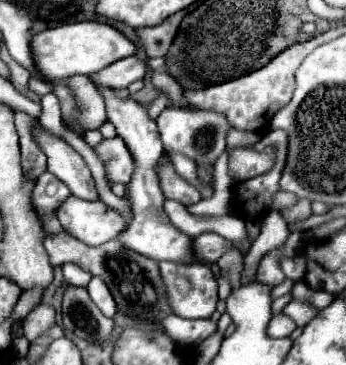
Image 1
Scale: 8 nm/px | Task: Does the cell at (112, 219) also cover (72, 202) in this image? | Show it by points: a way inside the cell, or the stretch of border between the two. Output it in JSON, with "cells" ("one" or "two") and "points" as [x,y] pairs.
{"cells":"one","points":[[101,224]]}

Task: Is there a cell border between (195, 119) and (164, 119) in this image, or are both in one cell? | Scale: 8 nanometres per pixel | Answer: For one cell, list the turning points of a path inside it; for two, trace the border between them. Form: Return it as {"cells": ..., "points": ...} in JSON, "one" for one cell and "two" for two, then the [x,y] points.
{"cells":"one","points":[[179,117]]}

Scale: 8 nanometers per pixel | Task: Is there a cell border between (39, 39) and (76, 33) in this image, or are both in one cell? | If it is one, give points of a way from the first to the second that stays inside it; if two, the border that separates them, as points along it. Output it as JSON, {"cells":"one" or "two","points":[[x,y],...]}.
{"cells":"one","points":[[58,34]]}

